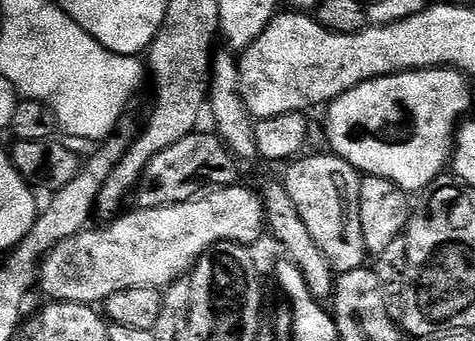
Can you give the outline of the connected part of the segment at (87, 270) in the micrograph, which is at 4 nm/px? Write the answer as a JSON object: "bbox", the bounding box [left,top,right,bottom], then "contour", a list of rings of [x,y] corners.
{"bbox":[40,187,267,306],"contour":[[[241,187],[214,188],[187,202],[158,208],[137,208],[129,213],[126,211],[106,223],[109,224],[106,228],[94,227],[59,242],[55,250],[45,255],[41,264],[40,291],[45,291],[49,295],[48,299],[58,304],[97,306],[119,290],[168,288],[176,280],[182,279],[214,244],[253,246],[267,232],[265,204],[256,191],[253,193],[251,189]]]}

